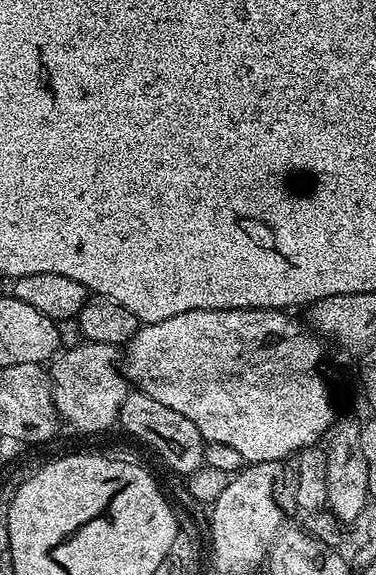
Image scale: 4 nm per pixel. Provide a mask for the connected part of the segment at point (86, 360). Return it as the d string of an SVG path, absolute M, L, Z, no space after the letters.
M82 340L81 345L64 350L52 362L51 380L58 418L81 433L101 433L112 425L116 426L123 399L131 391L124 372L119 368L118 350L94 341Z

